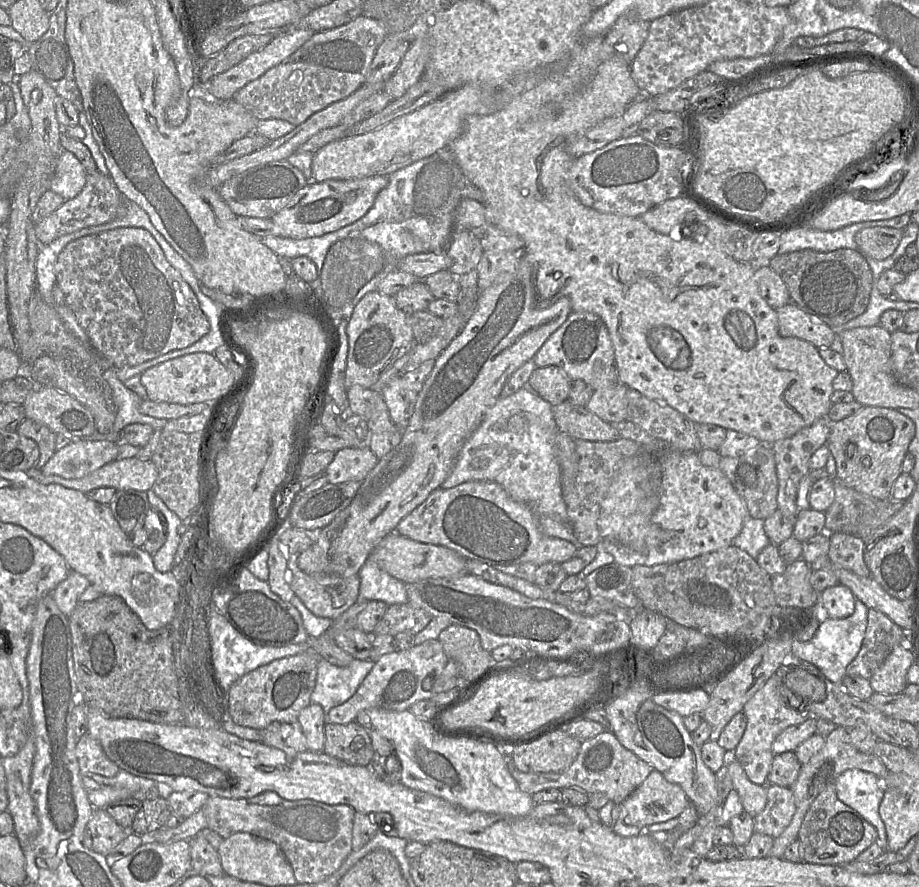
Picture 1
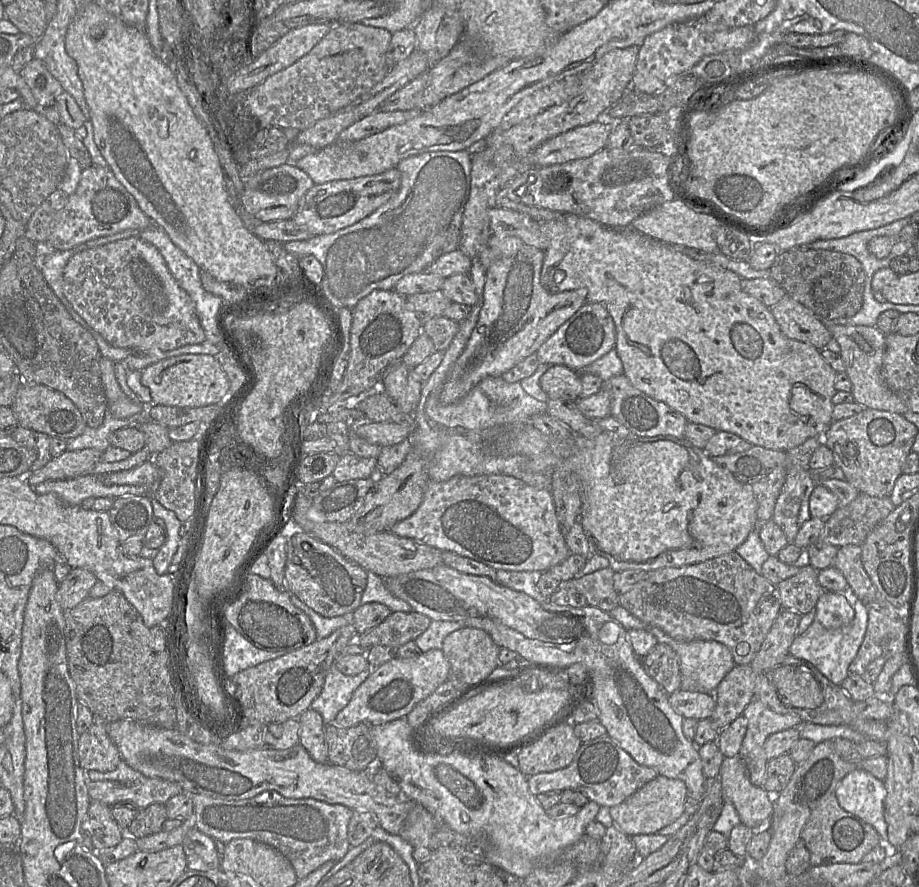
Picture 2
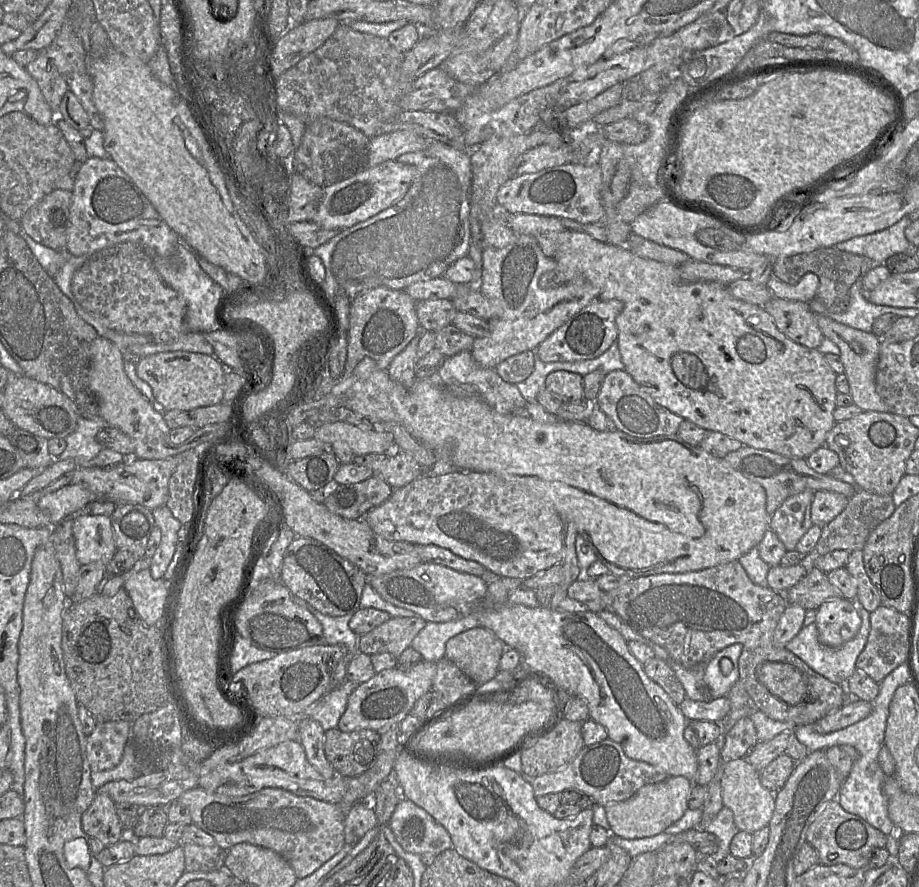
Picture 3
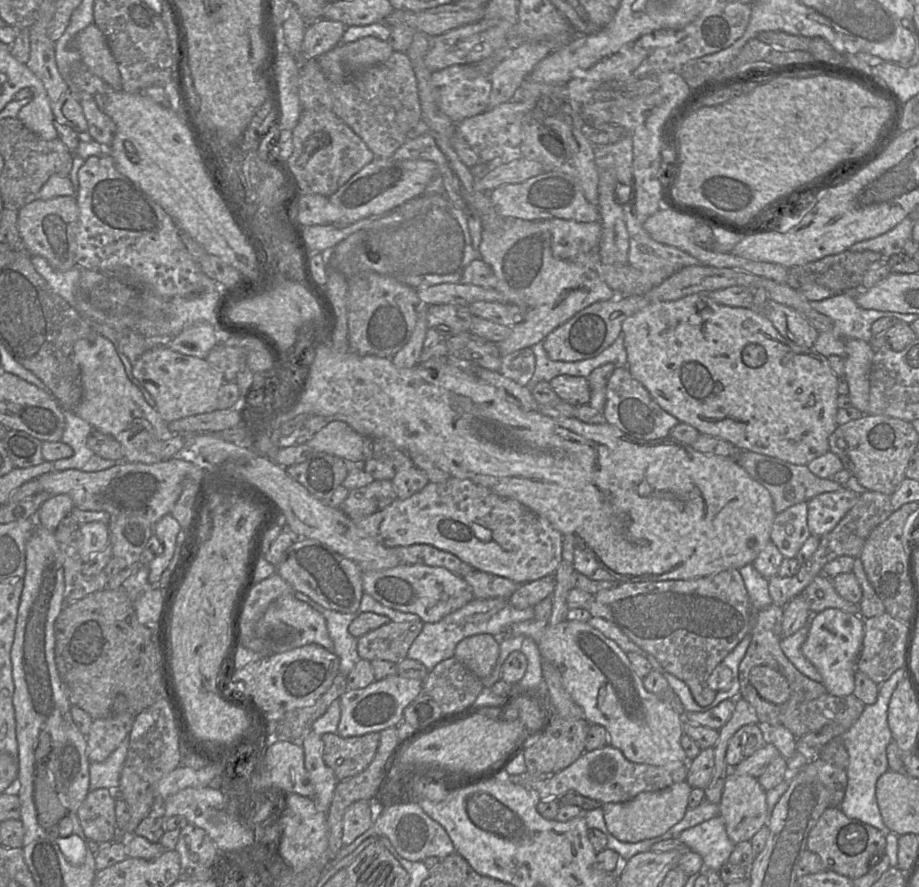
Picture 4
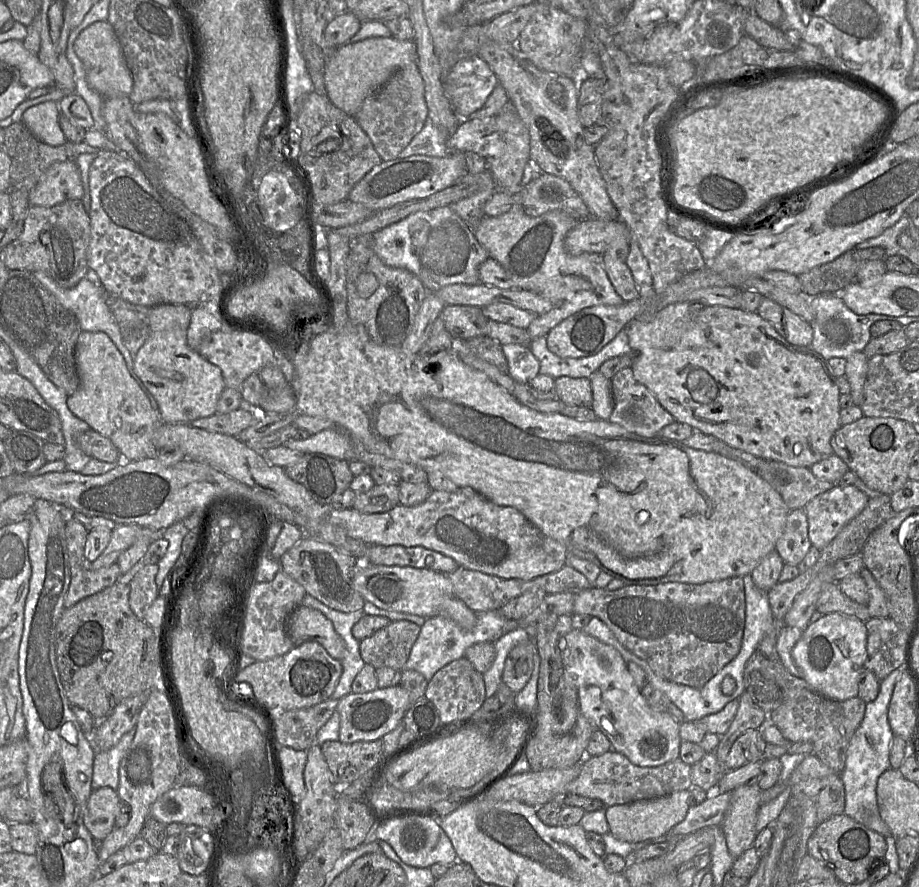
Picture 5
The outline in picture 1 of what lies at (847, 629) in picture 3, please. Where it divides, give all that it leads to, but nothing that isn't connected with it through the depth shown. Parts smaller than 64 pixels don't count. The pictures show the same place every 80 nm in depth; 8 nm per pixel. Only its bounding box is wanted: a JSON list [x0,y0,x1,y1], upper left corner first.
[815,583,855,623]

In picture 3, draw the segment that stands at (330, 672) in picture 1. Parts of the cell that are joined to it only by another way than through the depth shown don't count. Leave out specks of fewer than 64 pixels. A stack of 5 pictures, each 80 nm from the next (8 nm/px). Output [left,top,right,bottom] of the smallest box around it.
[304,681,359,731]

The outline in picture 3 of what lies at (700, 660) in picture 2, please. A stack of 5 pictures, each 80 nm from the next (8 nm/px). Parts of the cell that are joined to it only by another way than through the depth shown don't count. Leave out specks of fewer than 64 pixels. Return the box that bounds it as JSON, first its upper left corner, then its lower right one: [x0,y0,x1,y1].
[666,644,743,701]

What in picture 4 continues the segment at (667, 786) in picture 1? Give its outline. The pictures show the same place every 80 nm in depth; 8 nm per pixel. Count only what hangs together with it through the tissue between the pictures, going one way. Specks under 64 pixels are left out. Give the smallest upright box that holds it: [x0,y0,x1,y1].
[602,781,692,843]

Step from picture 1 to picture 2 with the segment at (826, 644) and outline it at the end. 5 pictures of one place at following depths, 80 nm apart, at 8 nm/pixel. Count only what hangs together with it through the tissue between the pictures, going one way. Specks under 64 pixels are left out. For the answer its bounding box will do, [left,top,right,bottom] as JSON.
[789,592,868,685]

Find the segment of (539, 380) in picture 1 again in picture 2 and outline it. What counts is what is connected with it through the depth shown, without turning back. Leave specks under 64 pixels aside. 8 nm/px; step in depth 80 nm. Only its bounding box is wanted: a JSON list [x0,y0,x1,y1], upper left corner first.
[540,365,582,401]

